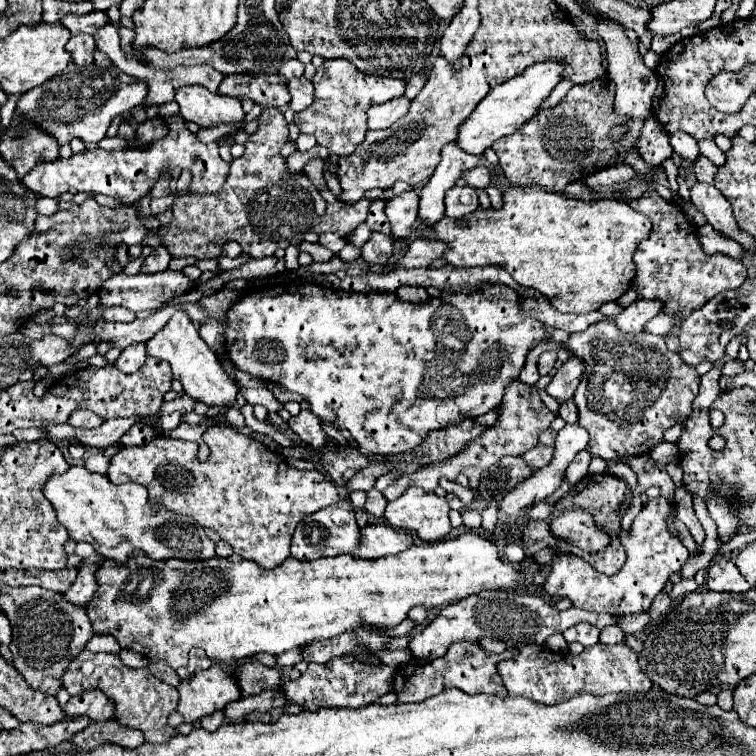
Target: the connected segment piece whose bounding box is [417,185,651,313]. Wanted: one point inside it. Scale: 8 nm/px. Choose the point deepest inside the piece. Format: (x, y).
(579, 255)

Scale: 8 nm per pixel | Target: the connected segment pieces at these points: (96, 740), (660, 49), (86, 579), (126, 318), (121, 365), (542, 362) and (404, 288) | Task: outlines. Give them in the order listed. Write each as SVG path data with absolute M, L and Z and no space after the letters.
M109 719L109 721L91 723L87 729L75 733L71 737L71 741L81 749L93 749L93 747L103 745L103 743L115 743L115 745L121 745L121 747L135 749L145 739L143 739L141 731L125 727L117 719Z
M655 35L653 37L653 41L651 41L651 49L655 51L655 53L659 53L659 55L663 55L665 51L669 51L669 47L671 45L675 45L677 43L677 35L671 35L671 37L661 37L661 35Z
M83 565L83 567L79 567L75 583L63 593L65 601L69 601L71 605L87 605L89 599L93 597L93 593L97 591L95 571L97 571L95 565Z
M111 307L109 311L103 311L103 317L109 319L109 321L123 321L123 323L129 323L135 319L135 313L133 311L125 311L121 307Z
M137 343L133 347L127 347L121 351L119 359L115 361L115 367L123 373L133 373L137 371L143 363L145 363L147 355L145 355L145 343Z
M545 351L541 357L539 357L539 375L547 375L555 369L555 363L557 363L557 353L555 351Z
M401 285L397 291L397 297L405 303L415 303L415 305L421 305L421 303L427 303L429 301L429 295L423 287L413 287L413 285Z

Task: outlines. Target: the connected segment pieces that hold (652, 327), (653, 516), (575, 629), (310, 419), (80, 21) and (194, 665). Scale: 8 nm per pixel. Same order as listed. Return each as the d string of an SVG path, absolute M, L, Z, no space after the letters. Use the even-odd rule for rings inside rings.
M657 315L651 321L647 321L643 331L655 333L655 335L665 335L669 331L669 327L673 327L673 319L669 319L667 315Z
M659 495L657 499L647 501L629 531L621 529L619 541L627 549L627 561L615 577L599 573L595 567L573 553L557 553L551 563L551 573L545 581L545 591L551 597L567 597L573 607L595 613L609 613L619 617L627 613L647 611L669 577L673 573L681 573L681 567L687 561L687 549L675 535L669 533L667 517L677 517L677 507Z
M577 623L573 627L569 627L565 633L563 633L565 641L567 643L581 643L583 647L591 647L591 645L597 645L599 643L599 629L591 623Z
M301 411L289 419L289 427L299 435L301 441L309 443L315 449L323 449L325 433L321 431L321 421L311 411Z
M91 11L91 13L87 13L87 15L67 15L65 19L63 19L63 23L65 23L65 27L69 27L69 31L75 35L77 31L85 31L85 33L89 33L89 35L95 35L97 33L97 29L101 29L101 27L105 27L107 25L107 21L109 21L109 17L107 17L107 13L105 11Z
M191 649L189 651L189 665L187 665L187 669L189 669L191 675L197 669L209 669L211 665L213 665L213 661L205 655L205 651L201 651L201 649Z

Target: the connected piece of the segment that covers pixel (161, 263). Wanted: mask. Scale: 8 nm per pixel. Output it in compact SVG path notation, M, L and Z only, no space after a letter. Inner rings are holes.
M159 245L153 255L149 255L149 257L143 259L141 271L143 273L159 273L159 271L165 271L169 267L169 261L171 261L171 253L167 251L167 247Z

